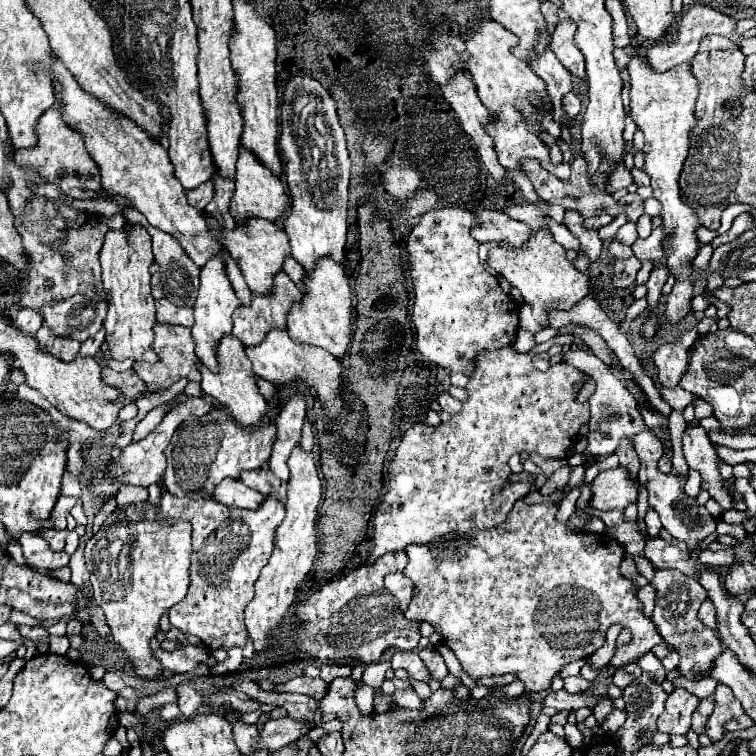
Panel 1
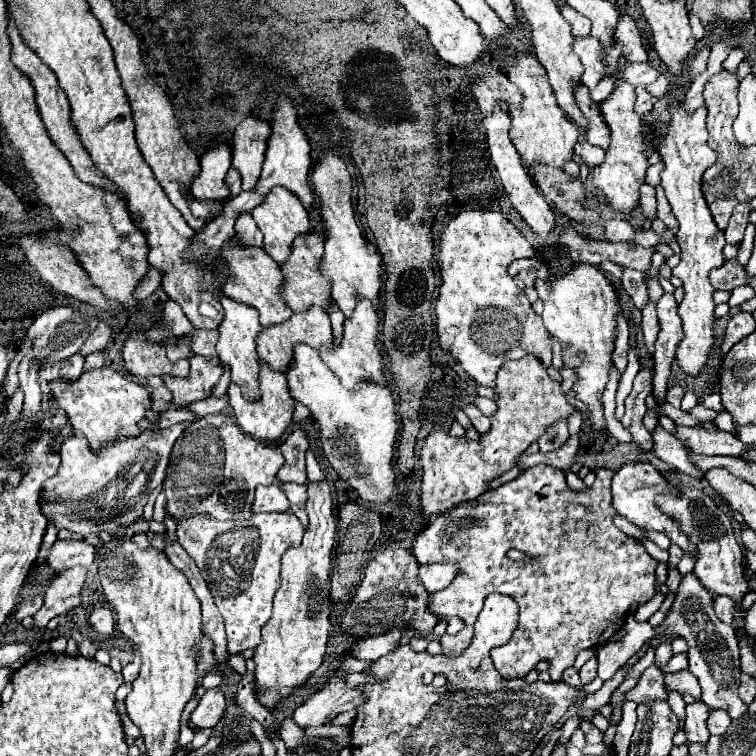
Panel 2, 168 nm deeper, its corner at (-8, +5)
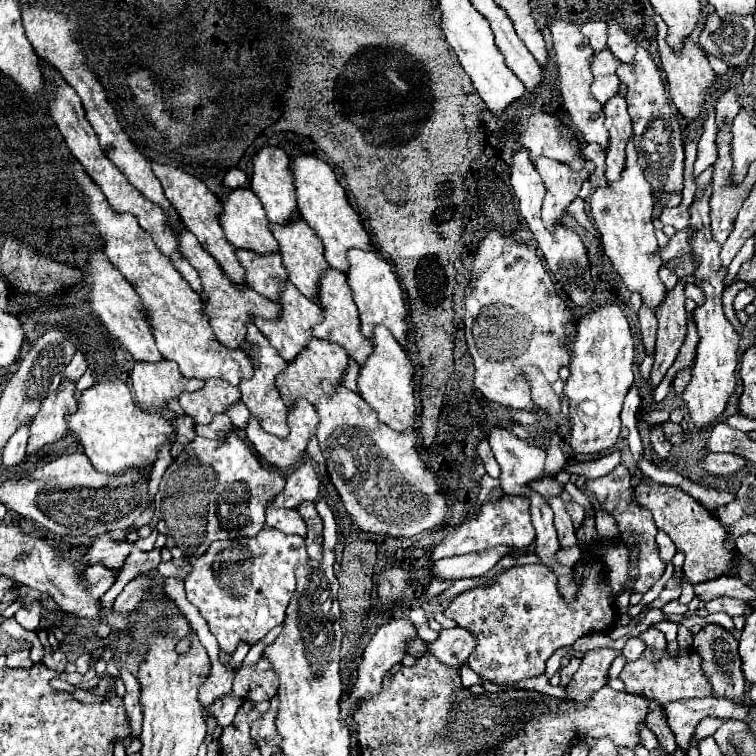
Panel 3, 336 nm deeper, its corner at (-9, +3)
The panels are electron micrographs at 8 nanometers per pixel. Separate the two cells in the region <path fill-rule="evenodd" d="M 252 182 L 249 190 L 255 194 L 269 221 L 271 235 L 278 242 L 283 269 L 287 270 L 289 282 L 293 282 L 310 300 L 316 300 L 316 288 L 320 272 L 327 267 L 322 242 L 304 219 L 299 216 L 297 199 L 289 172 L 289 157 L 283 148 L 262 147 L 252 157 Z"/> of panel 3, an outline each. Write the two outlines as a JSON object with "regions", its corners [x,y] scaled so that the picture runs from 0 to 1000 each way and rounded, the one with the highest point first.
{"regions":[[[[351,193],[336,202],[332,235],[329,251],[333,251],[347,269],[356,295],[373,296],[381,294],[385,286],[396,286],[389,245],[382,228],[382,208],[374,196]]],[[[385,286],[381,294],[373,296],[356,295],[356,303],[364,319],[368,320],[369,336],[374,356],[380,357],[381,372],[388,373],[399,389],[417,398],[423,360],[433,353],[427,324],[422,319],[421,311],[414,307],[410,299],[406,299],[398,286]]]]}

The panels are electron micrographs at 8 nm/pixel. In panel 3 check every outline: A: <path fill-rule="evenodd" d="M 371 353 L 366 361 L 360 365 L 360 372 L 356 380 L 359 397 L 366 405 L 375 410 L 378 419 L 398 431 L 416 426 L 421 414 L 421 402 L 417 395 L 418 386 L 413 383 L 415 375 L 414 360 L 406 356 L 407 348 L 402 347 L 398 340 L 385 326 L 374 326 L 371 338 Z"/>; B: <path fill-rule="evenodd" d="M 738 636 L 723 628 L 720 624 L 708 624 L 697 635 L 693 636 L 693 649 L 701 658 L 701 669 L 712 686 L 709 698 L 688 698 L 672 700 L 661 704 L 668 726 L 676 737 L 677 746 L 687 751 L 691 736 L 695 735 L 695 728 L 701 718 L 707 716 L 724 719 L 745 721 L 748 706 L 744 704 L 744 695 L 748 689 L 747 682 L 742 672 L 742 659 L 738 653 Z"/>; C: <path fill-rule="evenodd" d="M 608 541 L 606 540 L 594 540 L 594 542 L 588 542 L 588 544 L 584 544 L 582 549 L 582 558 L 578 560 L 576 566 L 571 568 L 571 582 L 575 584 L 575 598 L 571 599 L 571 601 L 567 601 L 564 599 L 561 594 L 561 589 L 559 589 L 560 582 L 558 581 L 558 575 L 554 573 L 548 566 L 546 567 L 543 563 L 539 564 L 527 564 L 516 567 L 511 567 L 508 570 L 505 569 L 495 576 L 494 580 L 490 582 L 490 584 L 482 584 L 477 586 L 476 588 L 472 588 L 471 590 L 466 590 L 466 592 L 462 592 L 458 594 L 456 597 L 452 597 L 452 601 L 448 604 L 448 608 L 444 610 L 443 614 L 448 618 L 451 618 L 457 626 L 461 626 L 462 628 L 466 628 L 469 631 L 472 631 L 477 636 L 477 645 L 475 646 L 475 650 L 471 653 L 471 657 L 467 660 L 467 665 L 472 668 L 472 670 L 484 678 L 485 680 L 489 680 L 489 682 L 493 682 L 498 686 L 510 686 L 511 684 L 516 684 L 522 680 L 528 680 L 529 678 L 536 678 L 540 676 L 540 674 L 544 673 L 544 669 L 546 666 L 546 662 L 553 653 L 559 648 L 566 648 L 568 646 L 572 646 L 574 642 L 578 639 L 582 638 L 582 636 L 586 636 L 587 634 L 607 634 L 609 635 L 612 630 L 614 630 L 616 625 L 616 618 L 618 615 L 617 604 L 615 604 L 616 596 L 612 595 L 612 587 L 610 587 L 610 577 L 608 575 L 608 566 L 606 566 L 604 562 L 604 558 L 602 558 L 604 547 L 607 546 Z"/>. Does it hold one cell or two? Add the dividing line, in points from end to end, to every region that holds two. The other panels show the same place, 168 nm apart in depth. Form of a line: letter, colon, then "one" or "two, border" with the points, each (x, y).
A: one
B: two, border (710, 695), (731, 700), (735, 704), (744, 705)
C: one

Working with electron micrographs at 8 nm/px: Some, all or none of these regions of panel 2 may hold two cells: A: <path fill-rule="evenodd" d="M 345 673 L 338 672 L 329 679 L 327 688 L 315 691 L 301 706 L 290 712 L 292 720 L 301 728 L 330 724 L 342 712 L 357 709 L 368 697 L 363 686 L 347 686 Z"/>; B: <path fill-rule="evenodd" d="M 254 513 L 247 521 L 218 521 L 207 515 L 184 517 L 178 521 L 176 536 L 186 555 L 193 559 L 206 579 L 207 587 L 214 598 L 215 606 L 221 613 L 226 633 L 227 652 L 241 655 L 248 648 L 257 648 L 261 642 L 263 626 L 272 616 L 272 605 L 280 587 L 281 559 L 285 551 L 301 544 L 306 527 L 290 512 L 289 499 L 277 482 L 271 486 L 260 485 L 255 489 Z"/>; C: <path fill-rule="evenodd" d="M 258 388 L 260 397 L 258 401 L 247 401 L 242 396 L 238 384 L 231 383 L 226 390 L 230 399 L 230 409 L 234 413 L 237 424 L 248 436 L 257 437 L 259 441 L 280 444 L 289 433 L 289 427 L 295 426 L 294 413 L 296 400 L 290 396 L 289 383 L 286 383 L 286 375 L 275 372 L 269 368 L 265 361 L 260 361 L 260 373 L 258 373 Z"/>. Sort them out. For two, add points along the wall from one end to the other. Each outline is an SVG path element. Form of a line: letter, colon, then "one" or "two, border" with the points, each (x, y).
A: one
B: two, border (289, 511), (271, 512), (254, 513)
C: one

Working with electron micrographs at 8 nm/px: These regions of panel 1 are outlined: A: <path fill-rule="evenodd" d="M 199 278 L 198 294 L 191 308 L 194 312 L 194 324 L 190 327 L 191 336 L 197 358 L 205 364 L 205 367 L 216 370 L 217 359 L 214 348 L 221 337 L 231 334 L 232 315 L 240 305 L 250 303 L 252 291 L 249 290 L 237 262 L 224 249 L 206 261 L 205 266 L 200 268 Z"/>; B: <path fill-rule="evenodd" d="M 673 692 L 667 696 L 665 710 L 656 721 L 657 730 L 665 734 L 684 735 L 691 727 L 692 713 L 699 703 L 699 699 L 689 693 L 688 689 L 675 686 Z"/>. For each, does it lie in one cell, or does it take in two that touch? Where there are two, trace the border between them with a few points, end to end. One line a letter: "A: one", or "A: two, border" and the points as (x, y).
A: two, border (227, 253), (224, 256), (225, 270), (230, 285), (241, 304)
B: one

